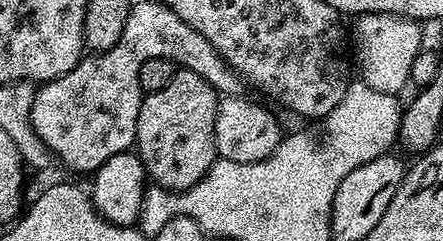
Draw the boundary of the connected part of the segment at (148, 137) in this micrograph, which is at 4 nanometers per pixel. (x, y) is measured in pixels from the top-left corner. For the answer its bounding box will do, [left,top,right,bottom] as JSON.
[135,70,220,191]

